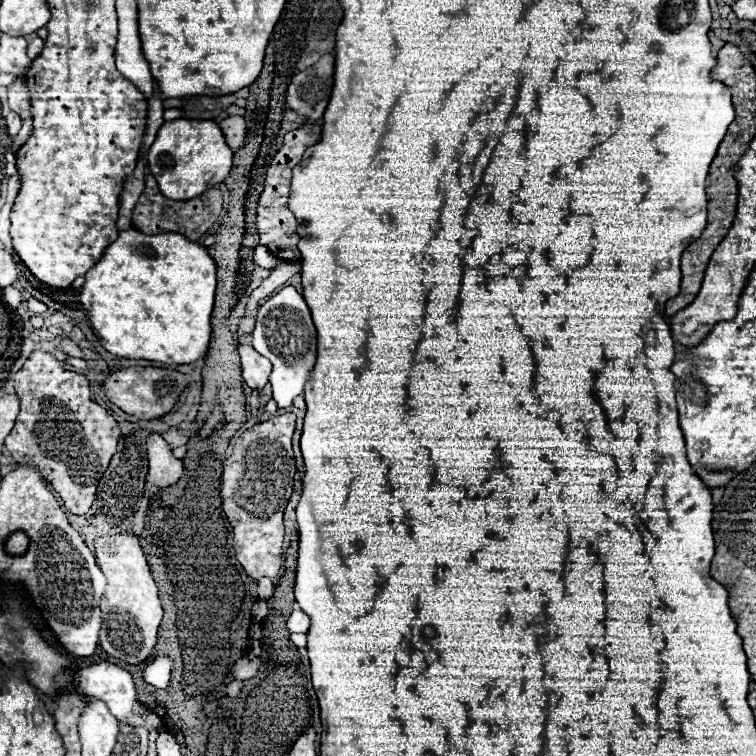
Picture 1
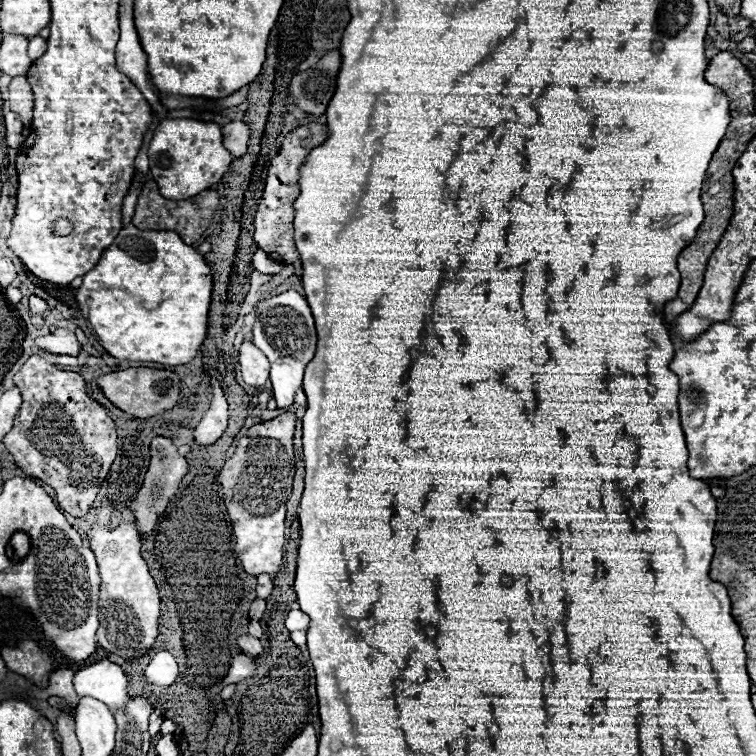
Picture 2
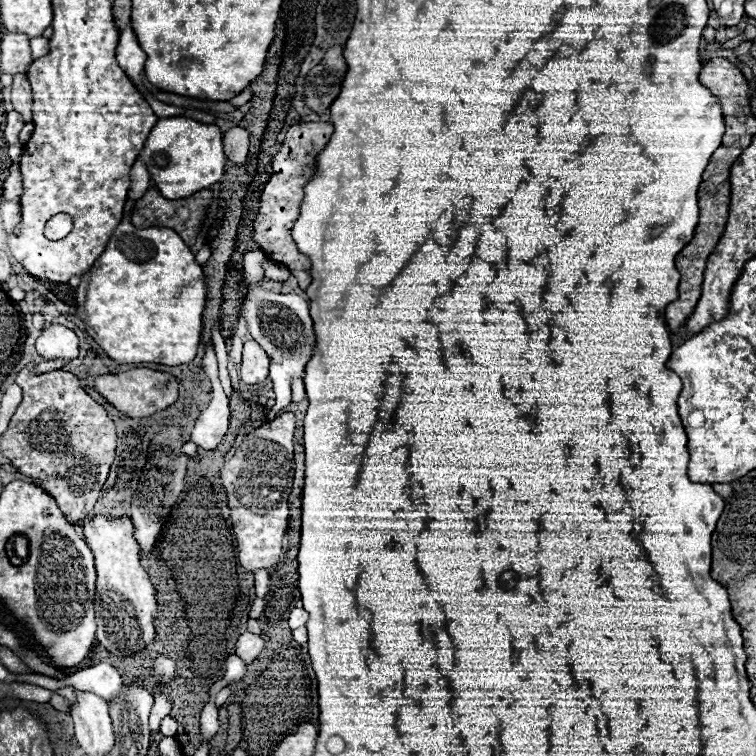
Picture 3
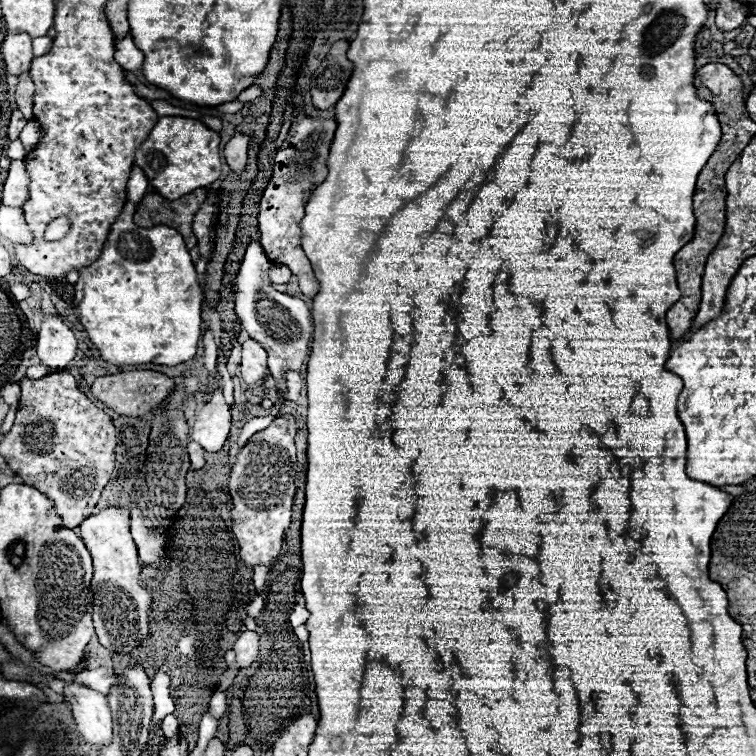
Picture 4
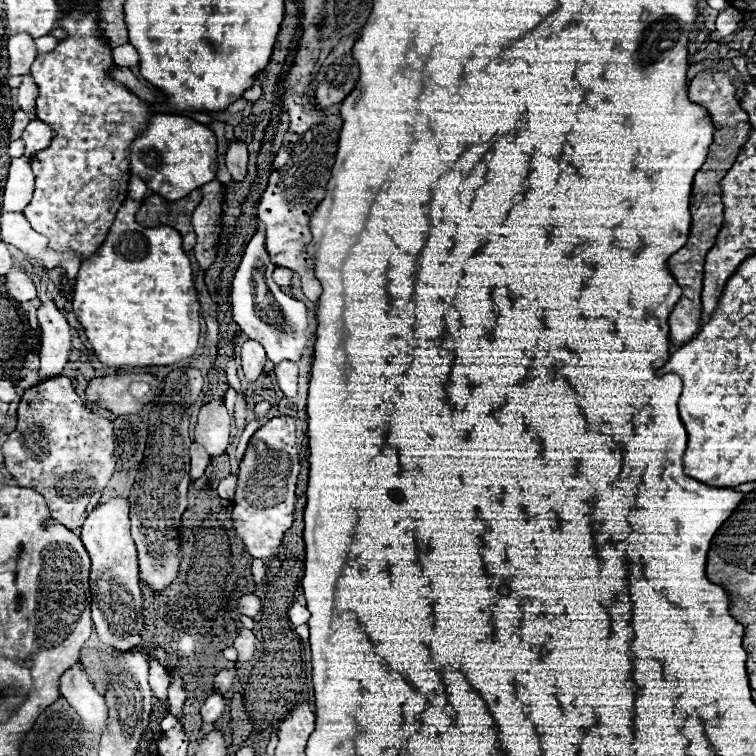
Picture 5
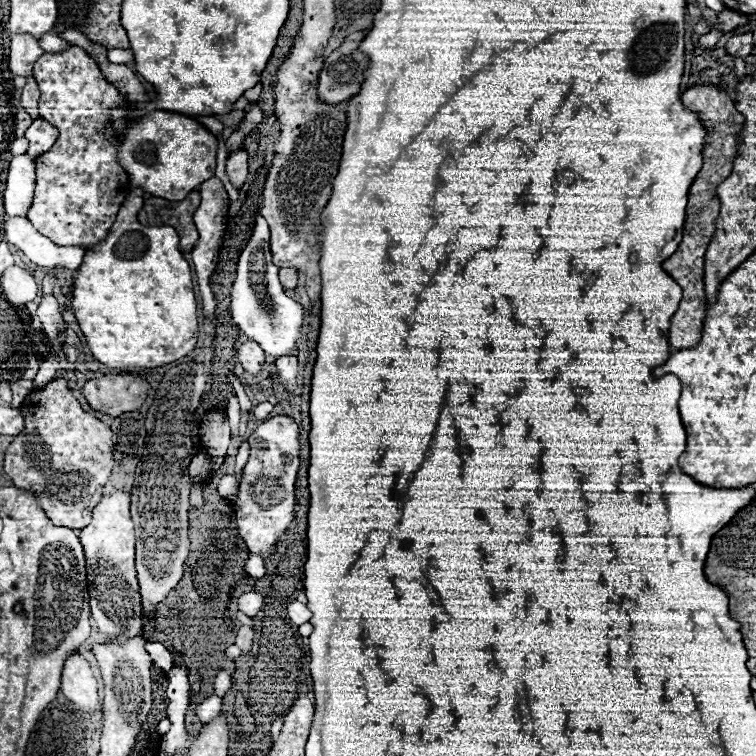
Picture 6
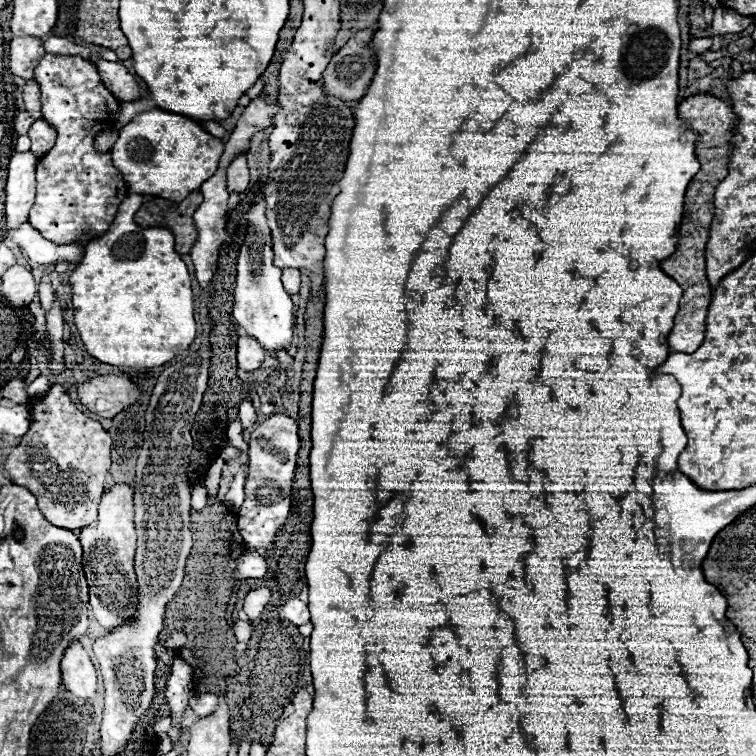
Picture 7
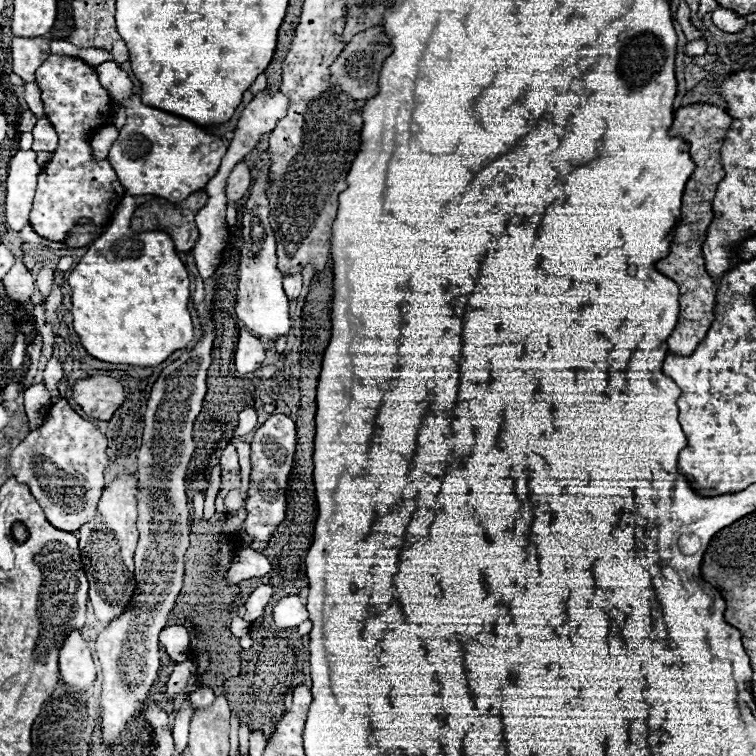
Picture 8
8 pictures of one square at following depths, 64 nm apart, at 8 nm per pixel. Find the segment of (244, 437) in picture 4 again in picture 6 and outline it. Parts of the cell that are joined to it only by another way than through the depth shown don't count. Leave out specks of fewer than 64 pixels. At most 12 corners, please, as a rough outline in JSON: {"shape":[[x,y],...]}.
{"shape":[[244,439],[236,457],[235,477],[239,489],[242,470],[248,461],[250,445]]}

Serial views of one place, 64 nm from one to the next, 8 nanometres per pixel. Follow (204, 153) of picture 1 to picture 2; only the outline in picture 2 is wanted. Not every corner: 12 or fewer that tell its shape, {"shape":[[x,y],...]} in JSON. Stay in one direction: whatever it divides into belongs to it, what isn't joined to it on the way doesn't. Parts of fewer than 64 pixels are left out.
{"shape":[[176,118],[150,140],[160,194],[218,184],[232,154],[218,124]]}

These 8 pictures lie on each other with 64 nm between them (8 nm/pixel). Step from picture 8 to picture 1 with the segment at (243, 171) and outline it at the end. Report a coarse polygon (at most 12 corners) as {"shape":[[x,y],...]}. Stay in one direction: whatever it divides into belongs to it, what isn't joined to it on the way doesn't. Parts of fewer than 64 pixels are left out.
{"shape":[[242,116],[220,122],[232,150],[244,144],[246,122]]}

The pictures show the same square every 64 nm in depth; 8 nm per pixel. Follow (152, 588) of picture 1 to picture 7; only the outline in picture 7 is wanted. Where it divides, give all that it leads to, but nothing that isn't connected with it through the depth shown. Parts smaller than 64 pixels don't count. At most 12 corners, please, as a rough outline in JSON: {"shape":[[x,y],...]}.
{"shape":[[132,488],[104,492],[82,528],[90,608],[106,630],[136,614]]}

